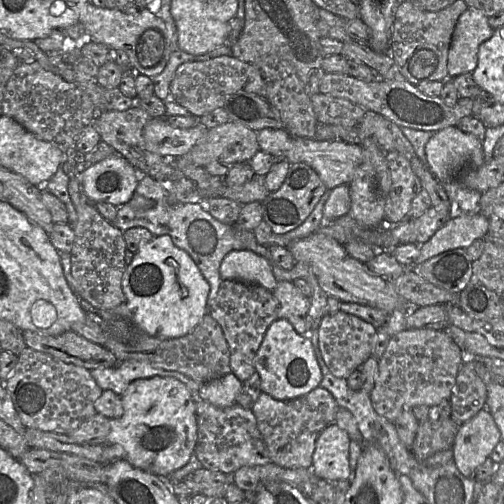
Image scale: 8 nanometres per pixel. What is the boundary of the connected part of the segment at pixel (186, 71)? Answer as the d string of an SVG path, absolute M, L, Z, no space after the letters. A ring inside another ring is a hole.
M217 56L204 61L181 64L170 84L170 100L184 107L195 117L201 117L224 106L228 96L245 91L265 97L265 83L255 65L233 56Z

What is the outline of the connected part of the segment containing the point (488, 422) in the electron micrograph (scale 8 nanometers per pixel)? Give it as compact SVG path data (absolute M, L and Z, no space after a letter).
M484 408L460 425L452 446L453 461L464 476L471 476L501 440L497 424Z

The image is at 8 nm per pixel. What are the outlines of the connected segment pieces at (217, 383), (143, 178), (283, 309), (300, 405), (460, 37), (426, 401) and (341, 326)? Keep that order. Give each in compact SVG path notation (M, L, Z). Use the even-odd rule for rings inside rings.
M230 372L220 378L202 383L198 396L217 407L231 407L243 390L242 383L233 372Z
M139 173L139 182L138 182L138 185L137 185L137 187L136 187L135 194L134 194L133 197L130 199L129 204L130 204L130 206L122 205L122 206L120 206L120 207L118 208L118 210L117 210L117 218L116 218L115 221L113 221L113 222L111 222L111 223L112 223L115 227L117 227L118 229L120 229L120 230L122 230L122 231L125 231L125 230L130 229L130 228L133 228L133 227L144 227L144 228L147 228L154 236L169 235L169 236L171 237L172 241L174 242L174 244L175 244L177 247L179 247L180 249L184 250L185 252L187 252L187 253L190 255L190 257L194 260L194 262L196 263L196 265L198 266L198 268L200 269L200 271L202 272L202 274L203 274L203 276L205 277L205 279L208 281L208 283L209 283L209 285L210 285L210 293L209 293L209 296L208 296L208 308L209 308L209 305L210 305L210 304L213 302L213 300L216 298L217 292L218 292L219 287L220 287L220 285L221 285L221 282L222 282L222 280L223 280L223 279L221 278L221 274L220 274L220 265L221 265L222 260L224 259L224 257L225 257L229 252L231 252L231 251L233 251L233 250L242 250L242 249L245 249L245 244L244 244L244 242L242 241L242 239L237 236L237 232L236 232L235 228L233 227L233 225L228 225L228 224L225 224L225 223L222 223L222 222L218 221L218 220L215 219L203 206L201 206L200 203L193 203L193 202L188 202L188 203L174 203L174 202L172 202L172 201L170 200L170 198L169 198L169 191L161 184L161 182L159 182L158 180L156 180L156 179L150 177L149 175L146 175L146 174L141 174L141 173ZM144 198L147 198L147 199L149 198L149 200L152 201L152 207L149 208L149 209L145 209L144 207L142 207L142 208L136 208L136 207L139 207L139 205L143 202Z
M278 281L272 294L278 301L278 318L287 319L299 334L309 336L310 297L302 294L291 281Z
M319 386L292 400L278 400L262 392L250 409L256 417L272 463L284 468L311 468L317 438L328 425L334 423L339 407L333 395Z
M468 7L460 15L448 53L448 78L471 74L475 70L479 46L492 36L493 31L488 17L478 9Z
M406 328L390 337L384 354L378 360L376 382L369 393L375 411L394 423L405 410L448 401L463 363L464 353L444 330Z
M339 310L322 317L317 333L319 350L326 366L334 376L346 379L372 355L377 329L361 318Z

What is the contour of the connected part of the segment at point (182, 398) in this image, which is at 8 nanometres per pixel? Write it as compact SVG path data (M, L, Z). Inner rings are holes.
M153 376L130 383L121 395L121 403L122 415L110 419L106 443L119 446L123 450L123 459L133 466L170 479L171 474L184 467L195 452L198 423L194 396L187 386L176 378Z

